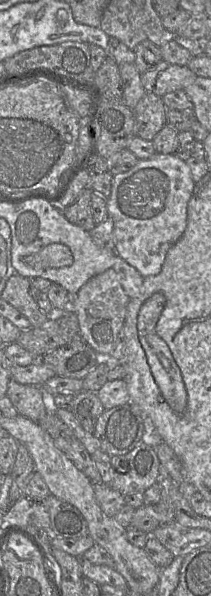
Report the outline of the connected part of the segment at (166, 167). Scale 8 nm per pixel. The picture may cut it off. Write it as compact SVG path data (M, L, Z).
M155 153L151 158L139 160L129 171L113 176L111 194L107 199L108 217L114 223L114 250L143 277L161 272L170 248L181 238L187 227L187 207L195 182L186 162L174 154Z

